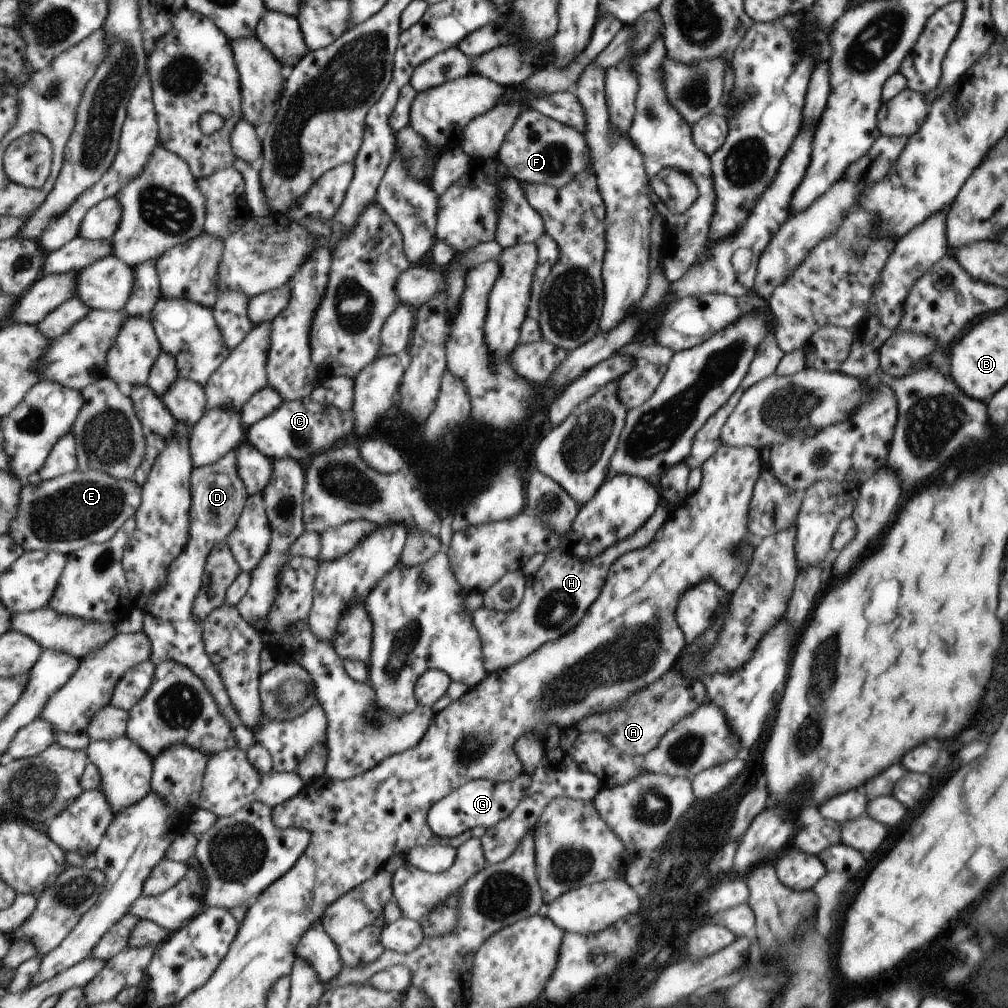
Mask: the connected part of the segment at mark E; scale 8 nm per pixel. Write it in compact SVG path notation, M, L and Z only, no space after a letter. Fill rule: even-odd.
M82 471L65 474L60 478L40 481L33 485L26 482L21 486L20 504L15 517L9 522L7 534L24 551L51 550L72 556L74 551L89 544L106 542L113 538L130 518L134 518L141 506L141 485L134 481L112 478L104 471Z

